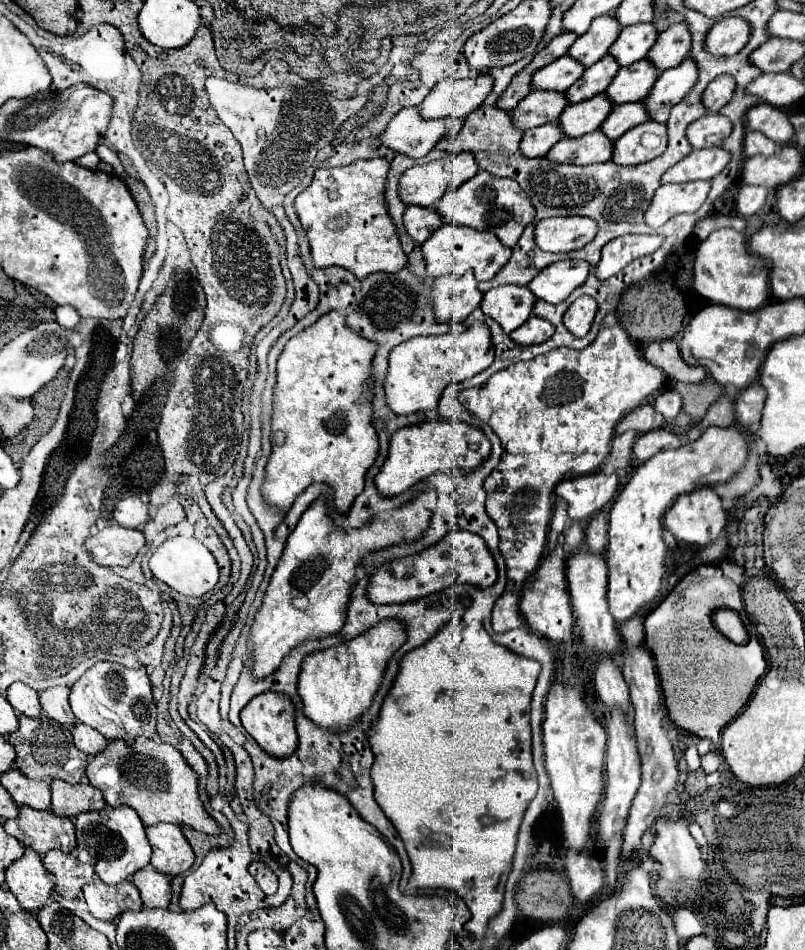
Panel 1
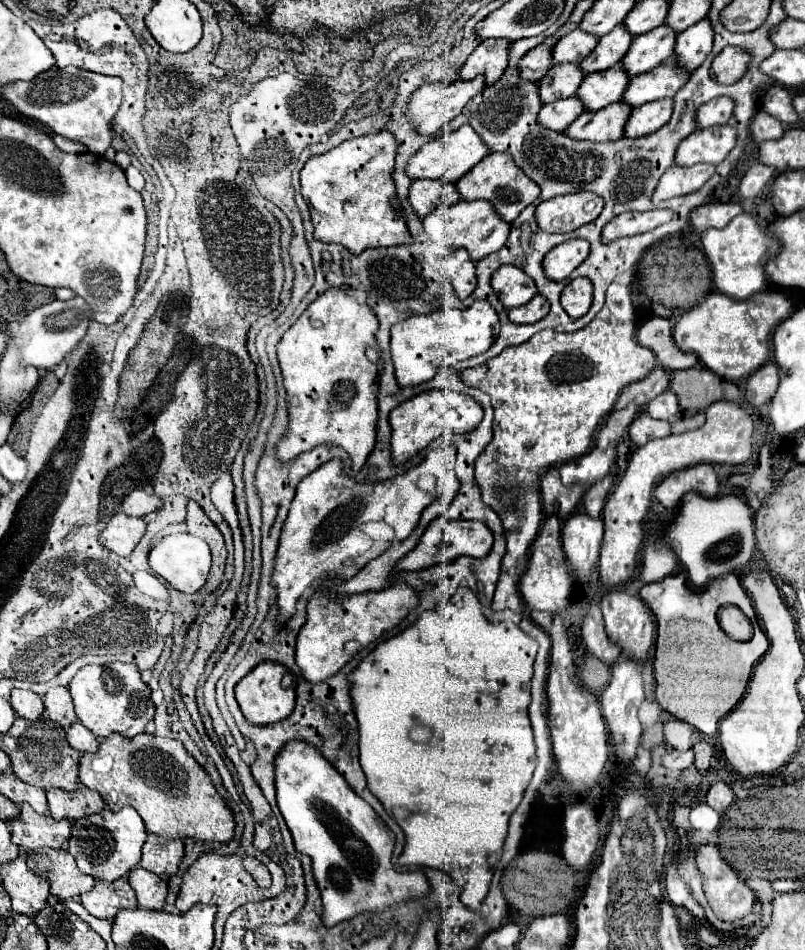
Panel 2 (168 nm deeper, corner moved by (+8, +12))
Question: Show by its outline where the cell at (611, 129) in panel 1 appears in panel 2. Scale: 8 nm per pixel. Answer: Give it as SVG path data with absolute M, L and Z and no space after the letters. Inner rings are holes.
M666 61L648 73L632 77L622 99L632 107L640 107L662 97L674 97L688 77L688 69L680 67L676 61Z

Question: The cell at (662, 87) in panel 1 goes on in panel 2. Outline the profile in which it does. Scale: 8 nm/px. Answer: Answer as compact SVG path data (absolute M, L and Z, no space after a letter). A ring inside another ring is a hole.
M700 19L694 27L688 27L678 35L678 43L674 49L674 59L682 63L682 67L694 71L708 57L714 43L714 29L710 19Z

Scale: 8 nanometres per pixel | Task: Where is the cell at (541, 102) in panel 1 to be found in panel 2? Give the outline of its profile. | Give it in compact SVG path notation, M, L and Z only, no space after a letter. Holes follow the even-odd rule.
M556 63L548 71L548 75L540 81L542 103L552 103L558 99L572 97L578 91L582 79L584 75L578 63Z

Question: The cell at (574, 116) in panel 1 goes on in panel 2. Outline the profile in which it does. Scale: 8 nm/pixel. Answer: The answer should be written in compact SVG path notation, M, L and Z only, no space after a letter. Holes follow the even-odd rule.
M616 63L606 71L586 75L576 95L584 101L584 107L588 111L598 111L622 99L628 83L630 83L630 75L626 75L626 69L622 69L620 63Z

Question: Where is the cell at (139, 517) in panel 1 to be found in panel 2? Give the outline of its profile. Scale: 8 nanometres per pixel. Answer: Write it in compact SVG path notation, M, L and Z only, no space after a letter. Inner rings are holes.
M136 489L132 491L124 501L122 501L122 511L130 517L144 517L148 513L154 513L158 509L162 509L164 503L162 499L158 499L156 495L146 493L144 489Z

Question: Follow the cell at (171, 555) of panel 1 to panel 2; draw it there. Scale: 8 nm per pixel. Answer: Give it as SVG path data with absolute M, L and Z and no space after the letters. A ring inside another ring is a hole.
M188 533L168 535L158 545L154 545L152 551L150 551L150 567L152 567L152 571L156 575L160 575L172 589L176 589L180 593L196 593L196 591L200 591L202 585L206 583L210 565L212 565L212 557L210 557L208 543L202 541L200 537L194 537L194 535L188 535Z

